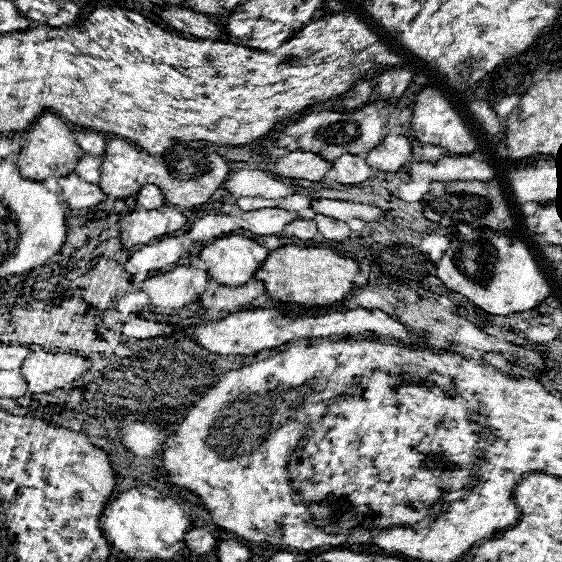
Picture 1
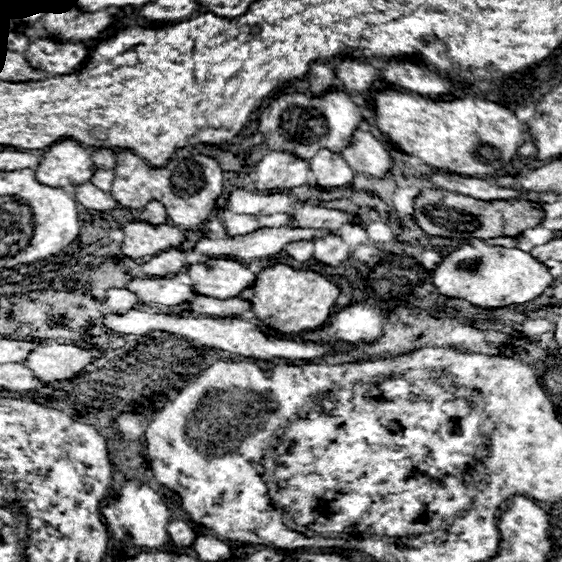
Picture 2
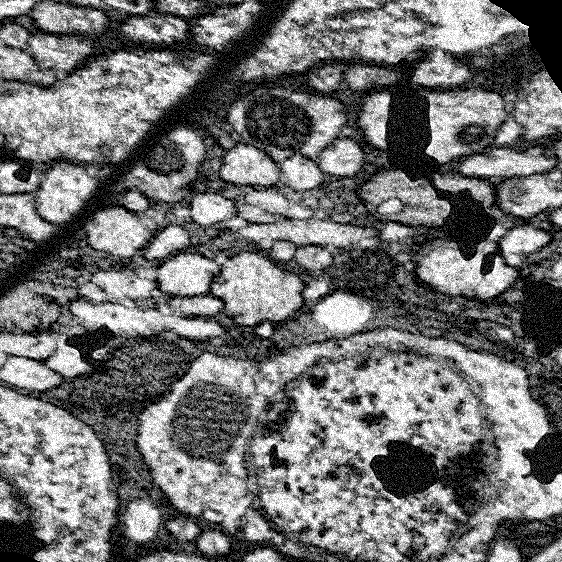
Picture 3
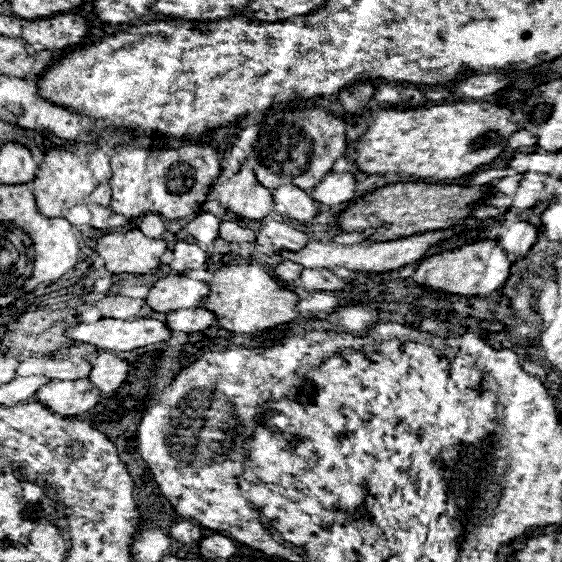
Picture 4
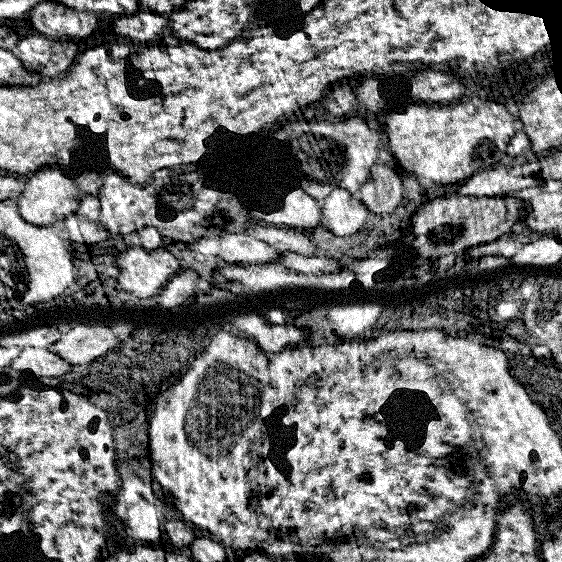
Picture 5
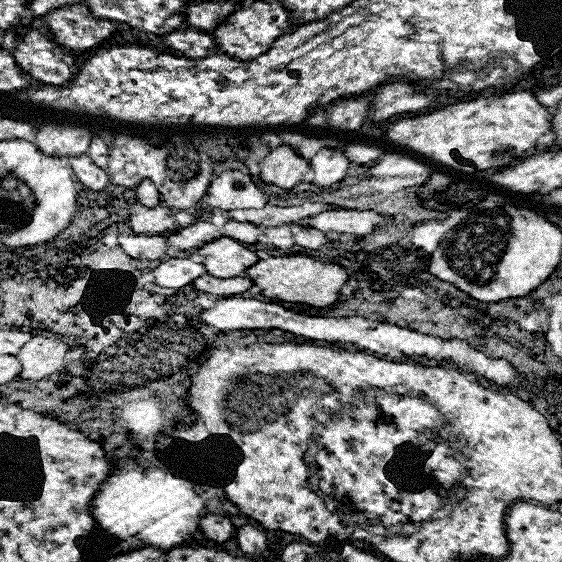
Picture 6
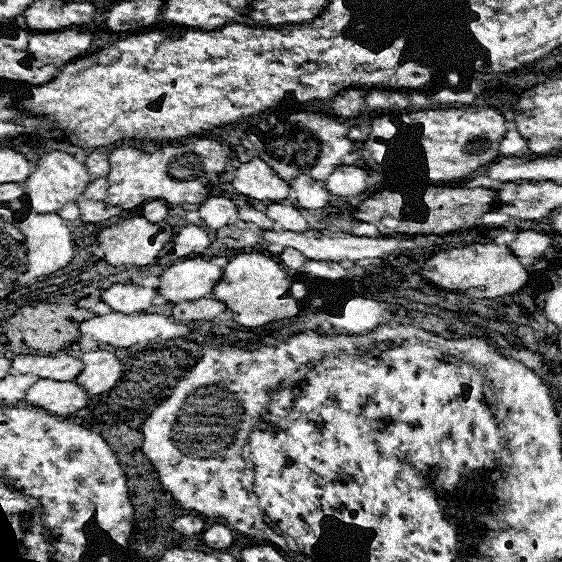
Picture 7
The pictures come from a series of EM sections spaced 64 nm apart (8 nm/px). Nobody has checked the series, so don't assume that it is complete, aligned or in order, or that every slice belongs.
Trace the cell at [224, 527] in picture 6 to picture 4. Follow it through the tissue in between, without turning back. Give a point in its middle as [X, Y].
[184, 533]

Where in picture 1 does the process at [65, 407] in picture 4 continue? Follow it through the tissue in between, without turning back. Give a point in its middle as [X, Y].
[9, 384]

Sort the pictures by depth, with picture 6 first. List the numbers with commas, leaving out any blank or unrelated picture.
6, 1, 2, 5, 3, 7, 4

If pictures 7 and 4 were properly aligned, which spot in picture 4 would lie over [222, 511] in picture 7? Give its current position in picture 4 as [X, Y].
[223, 520]

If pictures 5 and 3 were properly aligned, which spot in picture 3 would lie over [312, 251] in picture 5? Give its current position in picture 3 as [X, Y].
[278, 201]

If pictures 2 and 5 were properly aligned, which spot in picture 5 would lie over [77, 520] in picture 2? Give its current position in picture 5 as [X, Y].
[69, 500]

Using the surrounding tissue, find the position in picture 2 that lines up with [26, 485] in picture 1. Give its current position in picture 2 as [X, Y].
[24, 470]

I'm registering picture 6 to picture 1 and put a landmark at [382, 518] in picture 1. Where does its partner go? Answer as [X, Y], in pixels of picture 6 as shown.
[382, 529]

